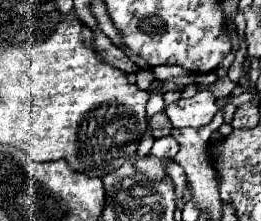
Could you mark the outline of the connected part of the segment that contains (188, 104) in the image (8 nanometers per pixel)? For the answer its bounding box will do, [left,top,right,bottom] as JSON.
[163,90,217,128]

